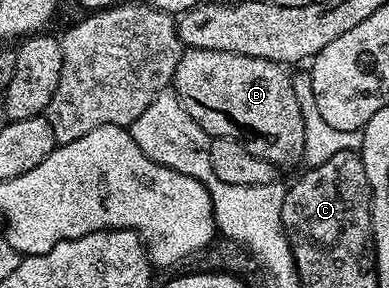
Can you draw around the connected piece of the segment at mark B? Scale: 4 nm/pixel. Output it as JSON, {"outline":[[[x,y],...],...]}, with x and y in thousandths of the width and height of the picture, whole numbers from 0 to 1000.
{"outline":[[[483,170],[458,212],[440,299],[468,351],[478,392],[530,465],[558,483],[614,483],[635,524],[674,559],[694,559],[712,587],[751,580],[779,556],[779,399],[758,337],[753,264],[717,219],[674,198],[632,198],[622,184],[581,184],[550,170]]]}

